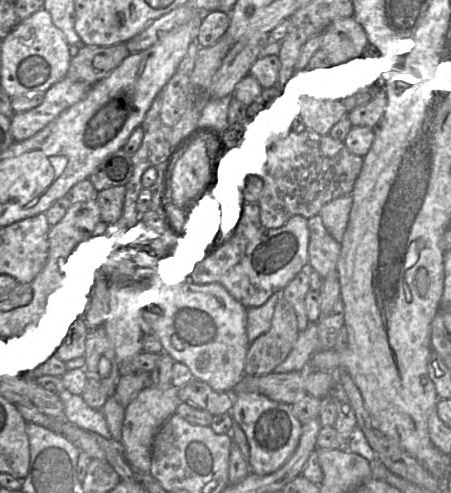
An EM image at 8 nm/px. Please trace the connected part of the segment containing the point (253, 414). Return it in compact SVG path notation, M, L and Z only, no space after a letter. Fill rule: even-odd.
M257 392L233 393L233 404L229 413L247 438L247 462L251 473L266 475L276 471L296 450L302 423L294 416L291 405L271 400Z

